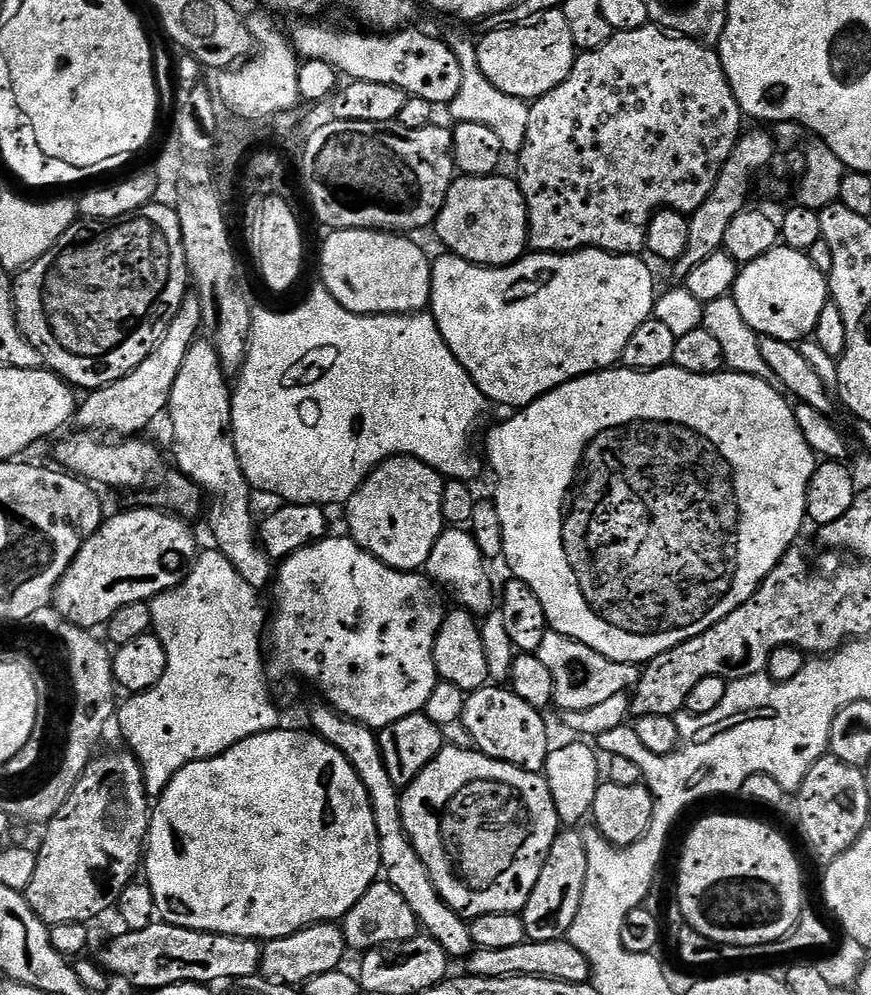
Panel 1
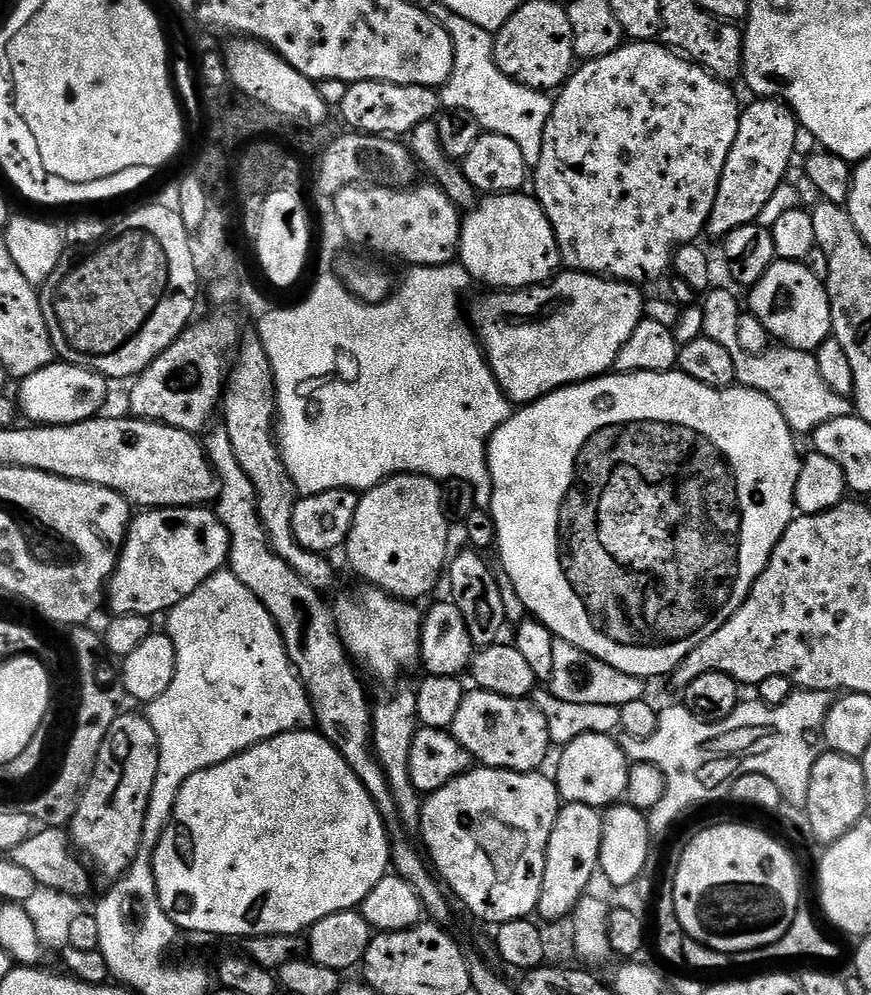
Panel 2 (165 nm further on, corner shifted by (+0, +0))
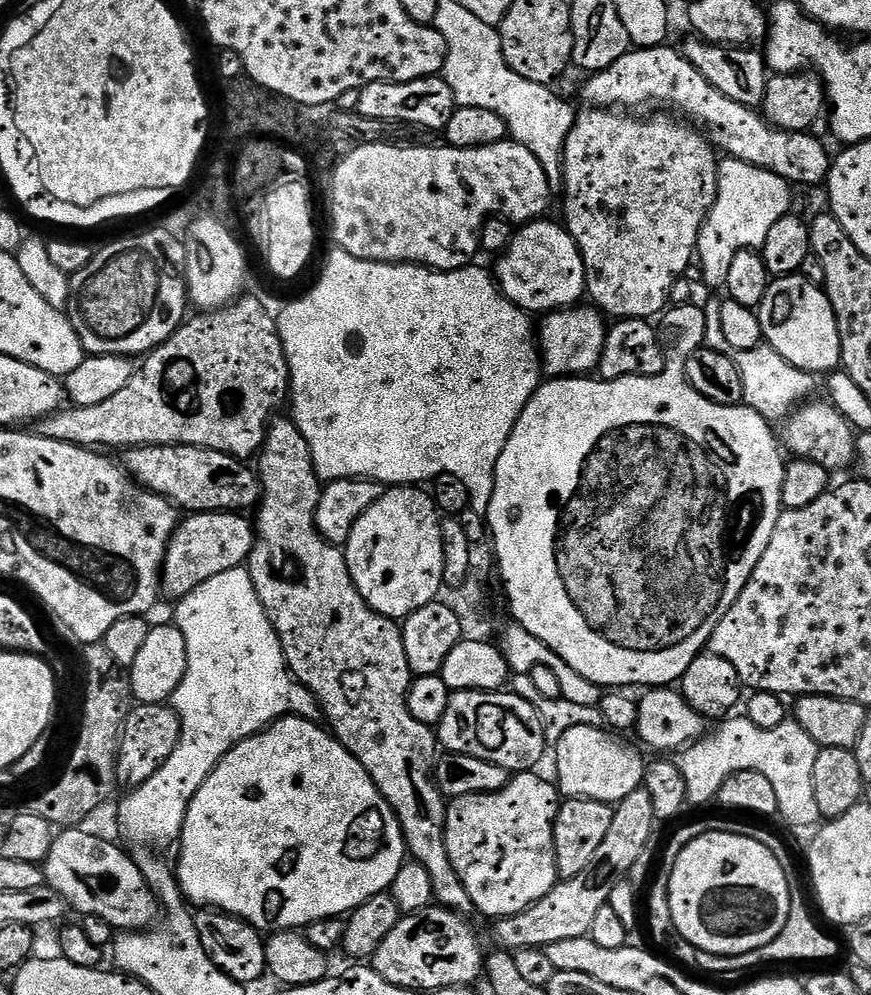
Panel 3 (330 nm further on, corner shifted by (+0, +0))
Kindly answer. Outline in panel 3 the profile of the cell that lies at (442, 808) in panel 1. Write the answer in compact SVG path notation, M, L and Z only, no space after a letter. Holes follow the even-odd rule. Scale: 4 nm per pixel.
M531 771L515 773L502 790L458 796L447 805L444 818L446 850L450 854L450 862L454 862L454 870L458 870L458 878L462 878L462 886L466 886L481 917L517 916L531 904L546 898L546 894L550 894L550 890L558 883L552 827L561 803L562 796L557 785L542 782Z

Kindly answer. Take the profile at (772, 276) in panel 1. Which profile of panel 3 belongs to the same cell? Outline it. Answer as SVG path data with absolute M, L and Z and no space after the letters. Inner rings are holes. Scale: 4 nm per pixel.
M802 274L775 277L766 290L766 298L762 298L758 315L766 343L774 350L778 350L778 354L782 354L786 362L813 374L821 374L820 372L829 374L841 367L838 322L834 314L834 306L821 285L811 284Z

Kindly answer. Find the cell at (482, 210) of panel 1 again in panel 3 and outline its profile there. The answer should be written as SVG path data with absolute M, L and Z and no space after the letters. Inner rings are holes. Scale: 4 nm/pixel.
M548 219L519 225L512 233L510 246L494 267L494 279L504 297L529 314L558 312L579 305L586 296L582 254L567 228Z

